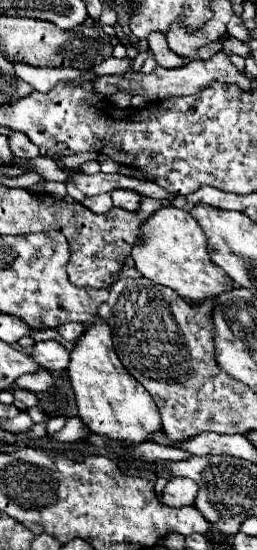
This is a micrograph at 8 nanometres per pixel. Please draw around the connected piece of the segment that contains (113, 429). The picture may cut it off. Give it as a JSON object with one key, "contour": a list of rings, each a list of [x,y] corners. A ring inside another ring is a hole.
{"contour":[[[97,317],[93,325],[87,325],[85,335],[75,343],[67,373],[75,391],[79,417],[91,433],[103,435],[123,447],[135,447],[151,441],[151,435],[161,431],[161,419],[153,397],[121,365],[111,343],[111,329],[101,317]]]}

